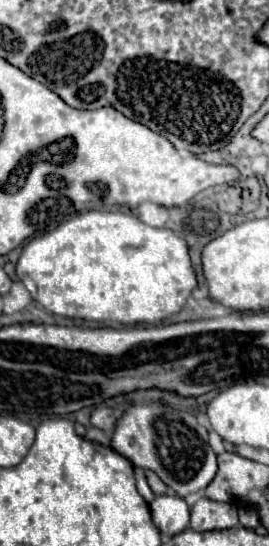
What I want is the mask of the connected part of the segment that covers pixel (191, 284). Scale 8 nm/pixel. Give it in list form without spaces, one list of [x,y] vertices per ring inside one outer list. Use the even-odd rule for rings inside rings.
[[[119,210],[83,212],[55,230],[29,240],[17,262],[17,276],[31,296],[37,296],[39,290],[39,304],[53,314],[117,324],[153,324],[165,320],[179,312],[197,288],[197,276],[185,238],[177,236],[173,230],[147,226],[135,214]]]

